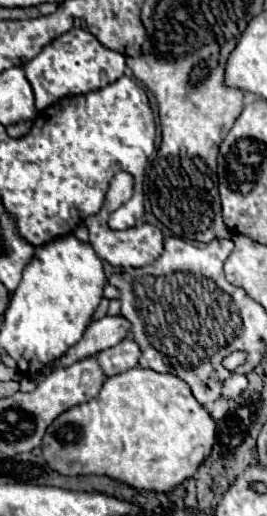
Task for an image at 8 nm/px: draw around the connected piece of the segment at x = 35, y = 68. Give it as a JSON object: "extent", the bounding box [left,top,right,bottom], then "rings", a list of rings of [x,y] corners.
{"extent":[23,28,125,111],"rings":[[[73,28],[45,46],[23,68],[35,93],[35,105],[39,111],[43,111],[47,105],[63,97],[83,95],[117,81],[125,71],[125,57],[117,51],[103,47],[90,32]]]}

